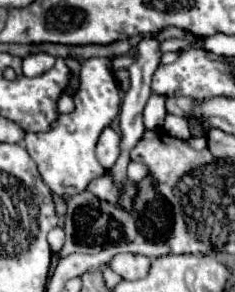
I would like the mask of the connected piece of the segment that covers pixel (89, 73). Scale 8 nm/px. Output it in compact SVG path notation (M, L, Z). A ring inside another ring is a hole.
M108 58L84 60L78 80L80 86L78 92L74 94L74 106L76 106L74 112L58 114L48 132L26 132L24 140L24 148L28 150L30 158L36 162L42 180L48 184L48 188L54 194L60 194L64 198L82 192L90 180L98 178L104 172L104 168L96 160L94 146L100 132L106 126L110 126L110 122L120 112L120 88L110 70Z

